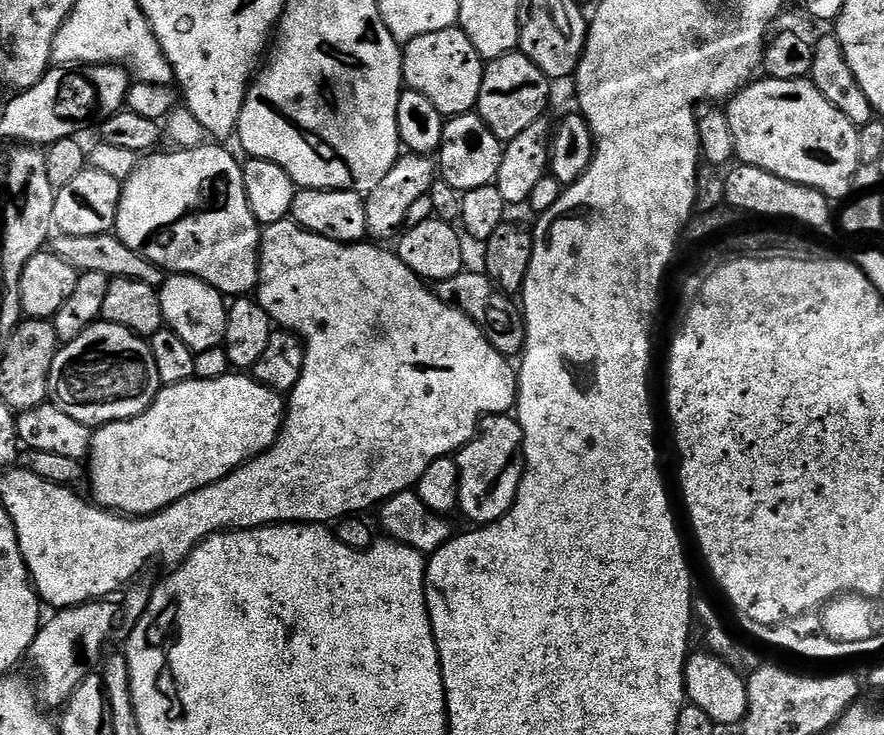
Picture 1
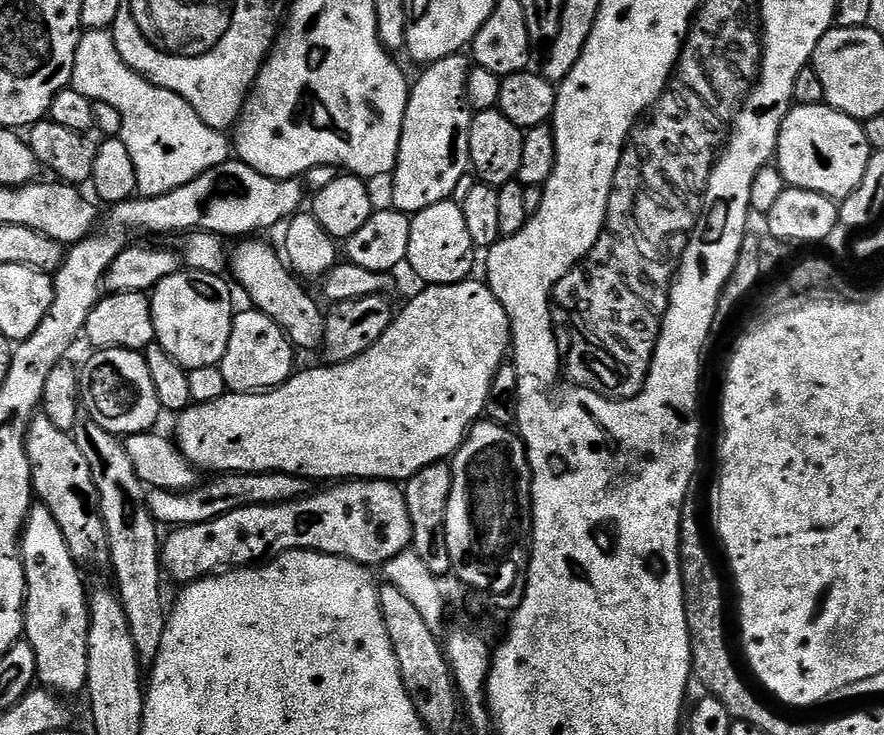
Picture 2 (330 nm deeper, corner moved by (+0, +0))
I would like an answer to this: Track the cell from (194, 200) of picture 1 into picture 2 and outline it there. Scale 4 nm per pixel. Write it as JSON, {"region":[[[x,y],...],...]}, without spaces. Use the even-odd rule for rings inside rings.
{"region":[[[248,238],[236,248],[236,253],[233,251],[230,256],[230,272],[236,275],[238,283],[244,287],[246,295],[252,299],[251,307],[257,312],[266,314],[274,322],[278,322],[278,326],[288,335],[289,340],[292,341],[293,349],[300,350],[305,348],[306,351],[312,352],[321,347],[324,343],[324,335],[326,334],[326,312],[325,309],[320,309],[316,305],[316,300],[303,288],[305,285],[290,271],[289,265],[268,244],[263,244],[263,239]]]}

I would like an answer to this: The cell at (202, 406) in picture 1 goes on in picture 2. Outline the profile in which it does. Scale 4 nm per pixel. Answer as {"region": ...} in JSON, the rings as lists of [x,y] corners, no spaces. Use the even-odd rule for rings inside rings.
{"region":[[[469,278],[457,284],[429,284],[421,287],[421,292],[392,317],[390,326],[370,350],[358,354],[350,362],[341,364],[325,363],[324,368],[308,368],[305,372],[293,371],[292,377],[277,388],[263,392],[228,392],[222,398],[205,404],[192,404],[186,411],[179,413],[180,429],[174,435],[175,443],[180,446],[180,453],[187,458],[197,470],[204,468],[208,474],[235,474],[237,472],[285,472],[303,476],[309,482],[343,482],[346,480],[390,480],[406,482],[418,470],[431,464],[447,461],[460,449],[468,431],[485,415],[484,407],[490,394],[496,372],[506,362],[512,342],[512,327],[506,310],[498,298],[488,289],[483,279]]]}

